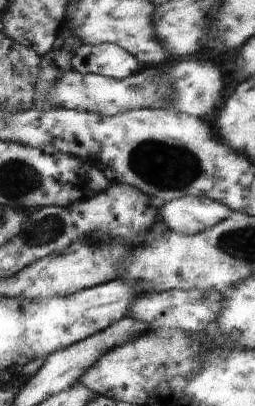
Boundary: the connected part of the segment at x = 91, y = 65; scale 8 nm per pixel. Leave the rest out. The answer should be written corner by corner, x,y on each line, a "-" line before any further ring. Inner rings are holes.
81,44
73,54
72,69
82,74
101,74
120,80
142,68
136,56
117,44

